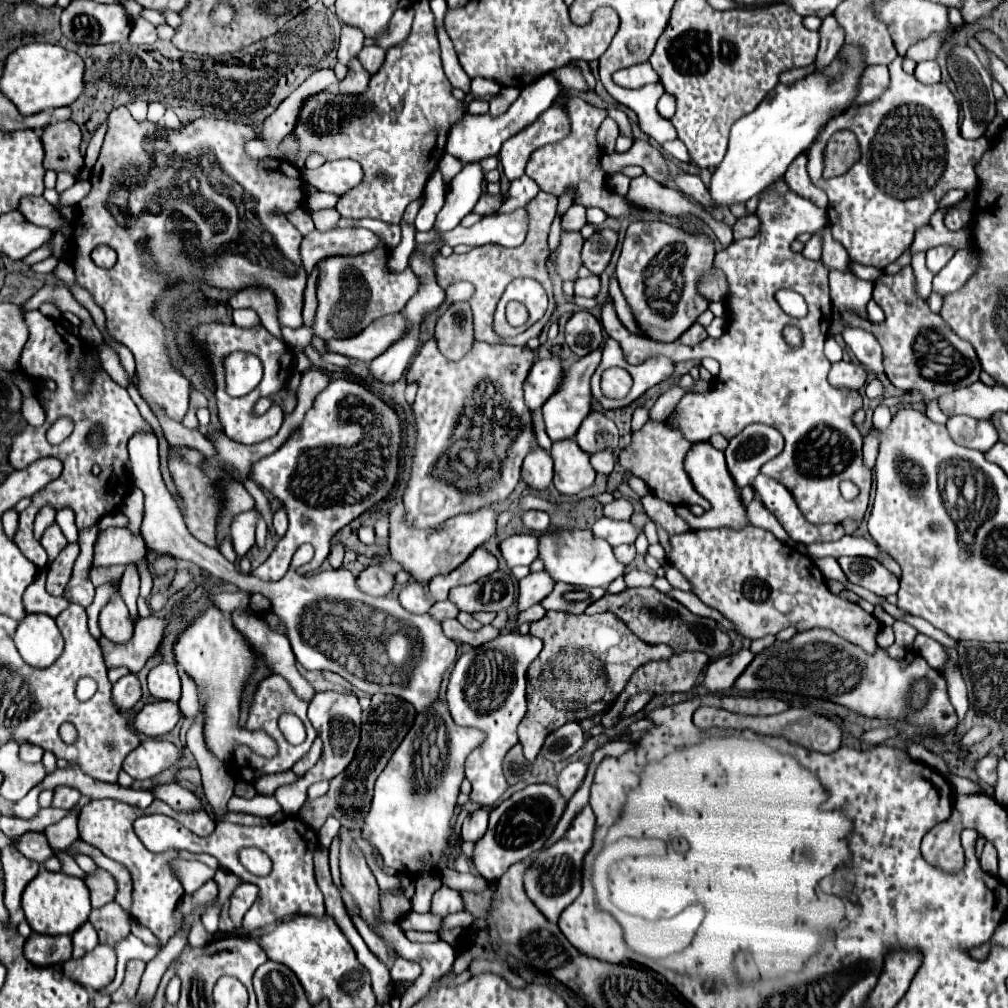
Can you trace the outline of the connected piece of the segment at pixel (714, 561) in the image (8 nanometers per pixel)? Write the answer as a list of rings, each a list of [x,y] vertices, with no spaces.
[[[745,526],[743,530],[689,530],[677,536],[671,536],[671,554],[667,560],[689,580],[693,594],[707,606],[719,610],[731,624],[733,630],[749,640],[763,638],[767,634],[777,634],[787,626],[797,628],[799,632],[811,628],[829,628],[839,634],[843,640],[853,642],[867,650],[875,652],[875,636],[881,630],[881,624],[873,614],[867,614],[859,604],[849,602],[841,596],[835,596],[815,562],[801,554],[797,548],[779,542],[769,530]]]

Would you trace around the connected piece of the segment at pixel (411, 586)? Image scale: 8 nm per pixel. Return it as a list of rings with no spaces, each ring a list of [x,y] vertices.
[[[411,580],[401,592],[399,592],[399,602],[403,604],[405,610],[421,614],[431,608],[431,602],[427,600],[427,588],[419,586],[415,580]]]

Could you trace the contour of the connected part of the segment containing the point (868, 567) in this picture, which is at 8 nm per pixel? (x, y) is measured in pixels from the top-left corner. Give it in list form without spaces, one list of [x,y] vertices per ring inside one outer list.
[[[841,556],[837,562],[851,584],[863,586],[877,596],[897,594],[897,590],[899,590],[897,576],[891,574],[885,566],[881,566],[875,558]]]

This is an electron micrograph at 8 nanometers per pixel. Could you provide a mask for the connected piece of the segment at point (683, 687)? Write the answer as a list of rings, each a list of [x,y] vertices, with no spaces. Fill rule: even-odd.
[[[683,652],[683,654],[675,654],[673,658],[667,658],[667,660],[653,660],[653,662],[647,662],[643,664],[641,668],[635,670],[635,674],[629,678],[625,690],[619,694],[619,698],[615,698],[615,702],[603,712],[601,716],[601,724],[605,728],[613,726],[617,716],[619,716],[619,710],[623,710],[627,698],[631,698],[631,694],[637,694],[637,690],[651,690],[653,694],[663,694],[663,692],[689,692],[697,680],[697,674],[703,670],[703,666],[707,664],[707,656],[703,652]]]

